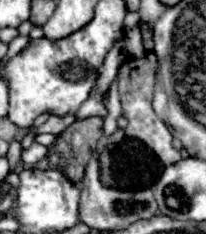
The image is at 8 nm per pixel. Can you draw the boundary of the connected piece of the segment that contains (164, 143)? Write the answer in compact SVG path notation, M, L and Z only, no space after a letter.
M144 54L140 58L132 58L129 65L122 65L121 75L118 75L119 93L123 114L128 116L126 136L142 140L148 148L152 148L158 154L162 164L170 166L170 164L178 162L182 156L180 156L180 150L176 150L174 144L172 144L170 128L162 120L158 120L158 114L154 114L154 108L152 108L154 82L156 82L156 64L158 64L158 60L156 60L154 54Z

